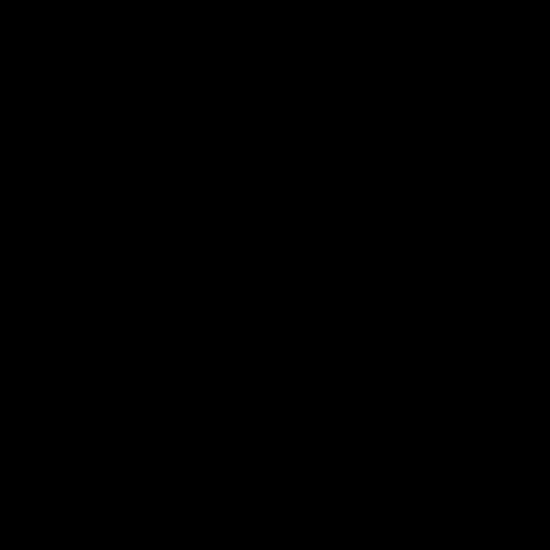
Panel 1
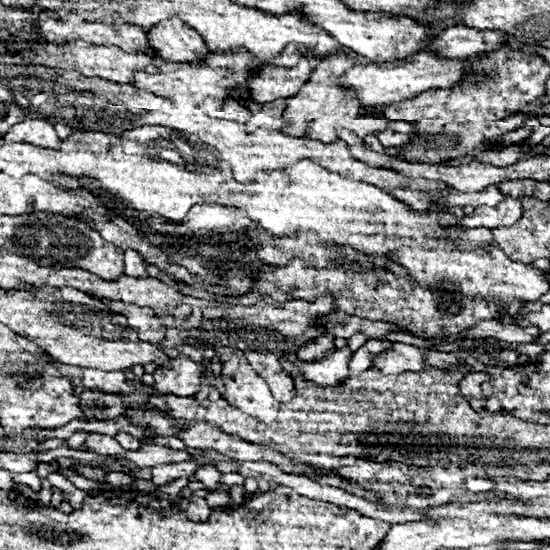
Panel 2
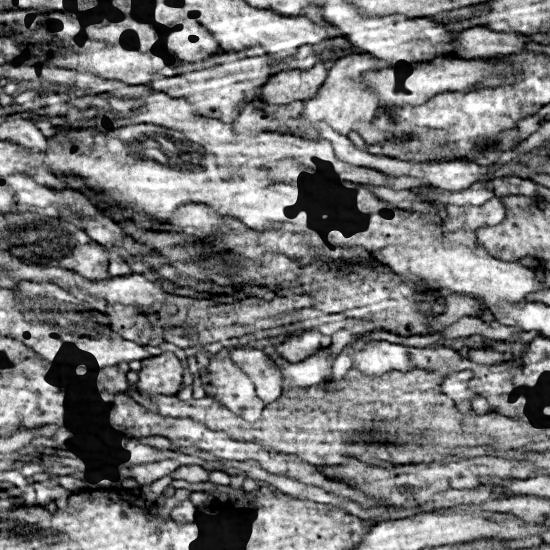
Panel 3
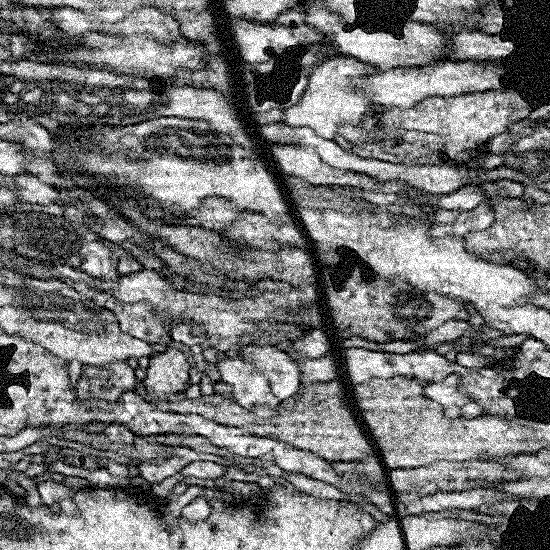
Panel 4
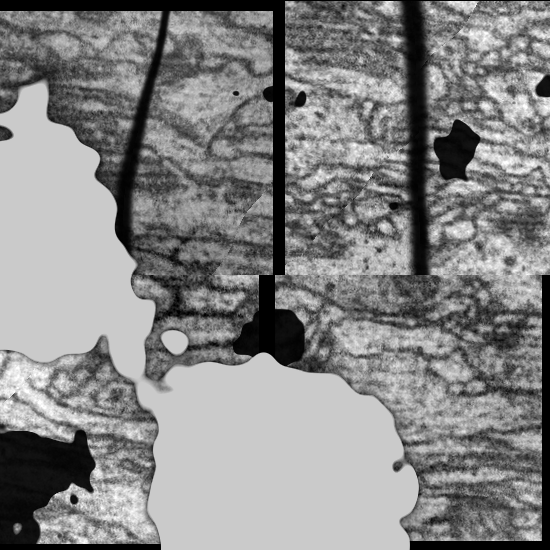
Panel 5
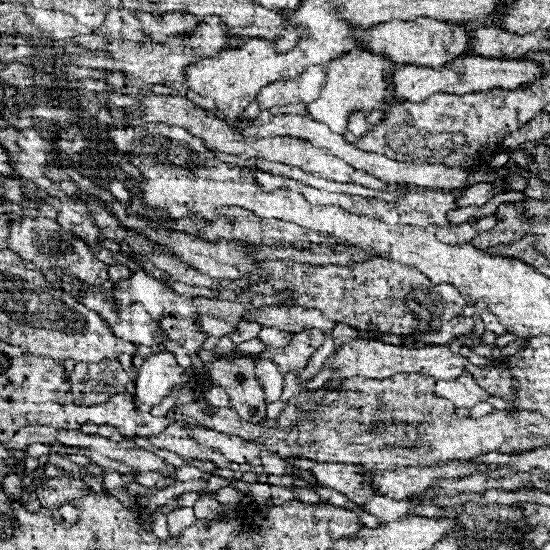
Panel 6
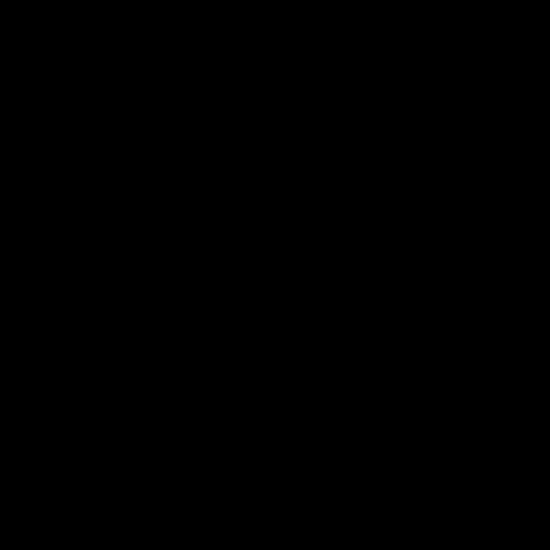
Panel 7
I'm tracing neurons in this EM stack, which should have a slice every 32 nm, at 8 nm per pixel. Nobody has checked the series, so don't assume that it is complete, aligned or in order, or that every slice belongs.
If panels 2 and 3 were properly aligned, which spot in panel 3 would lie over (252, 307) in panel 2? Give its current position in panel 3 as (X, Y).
(237, 305)

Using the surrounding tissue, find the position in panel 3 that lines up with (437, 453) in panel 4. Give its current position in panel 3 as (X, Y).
(449, 449)

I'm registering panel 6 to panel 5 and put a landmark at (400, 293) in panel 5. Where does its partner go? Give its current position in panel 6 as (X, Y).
(410, 314)

